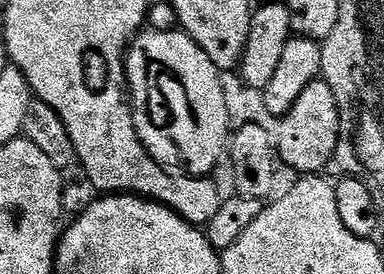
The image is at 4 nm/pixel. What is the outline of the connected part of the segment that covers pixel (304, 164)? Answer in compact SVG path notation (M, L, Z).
M318 78L311 81L305 90L299 94L297 101L291 106L291 110L280 121L281 133L275 136L275 151L279 157L280 163L285 164L297 174L321 174L326 170L329 159L333 156L333 151L337 148L337 135L341 132L341 112L337 109L338 93L333 92L331 86L324 78Z

